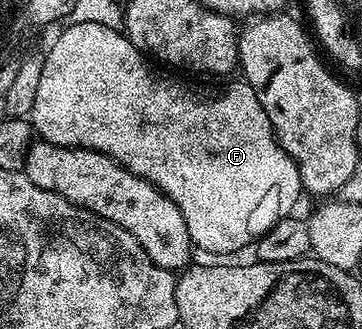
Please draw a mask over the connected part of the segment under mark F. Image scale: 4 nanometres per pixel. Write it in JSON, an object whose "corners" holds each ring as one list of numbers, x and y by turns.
{"corners":[[84,22,81,25,67,24,64,29,43,56,41,83,29,117,34,135,38,139,47,140,62,148,88,148,112,156,122,168,127,168,133,174,148,180,150,184,157,185,175,203,177,210,181,210,185,224,189,226,189,238,196,249,204,248,207,252,235,252,246,244,247,247,254,245,281,217,292,215,296,211,295,203,303,192,299,171,293,158,289,158,287,151,279,145,279,139,275,137,275,131,271,128,261,102,257,102,253,86,246,82,227,84,219,93,206,92,203,88,186,88,181,81,174,80,171,76,154,76,147,65,148,57,137,46,133,46,133,42,118,28]]}

